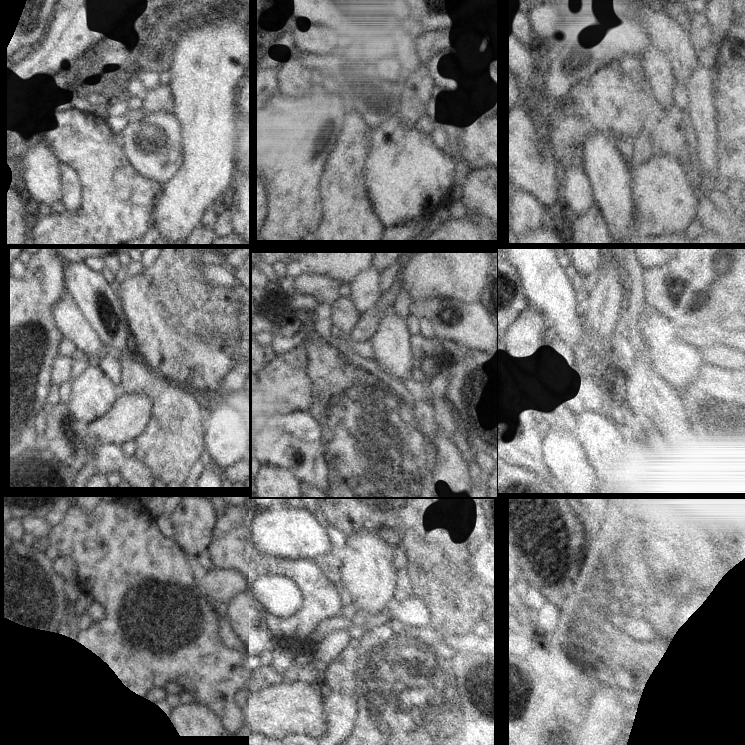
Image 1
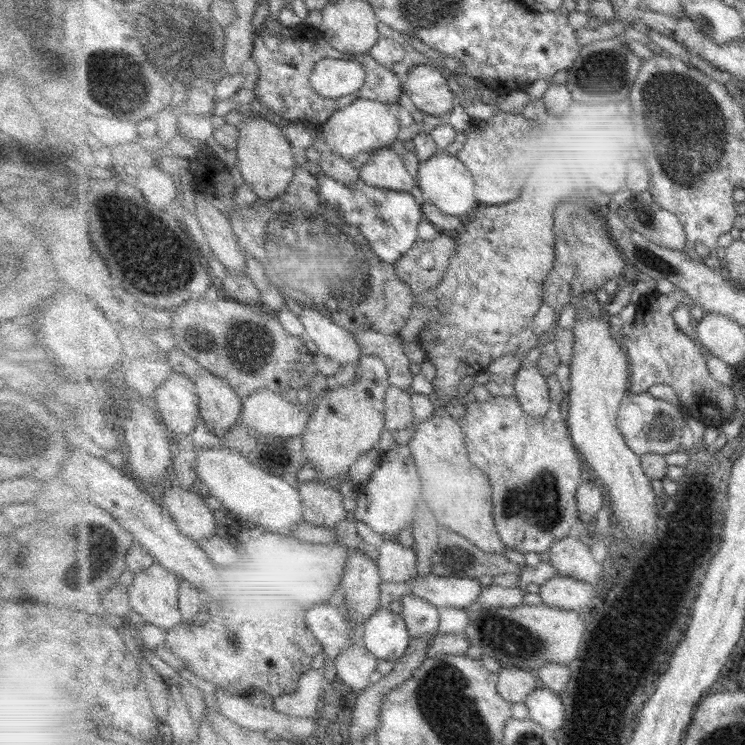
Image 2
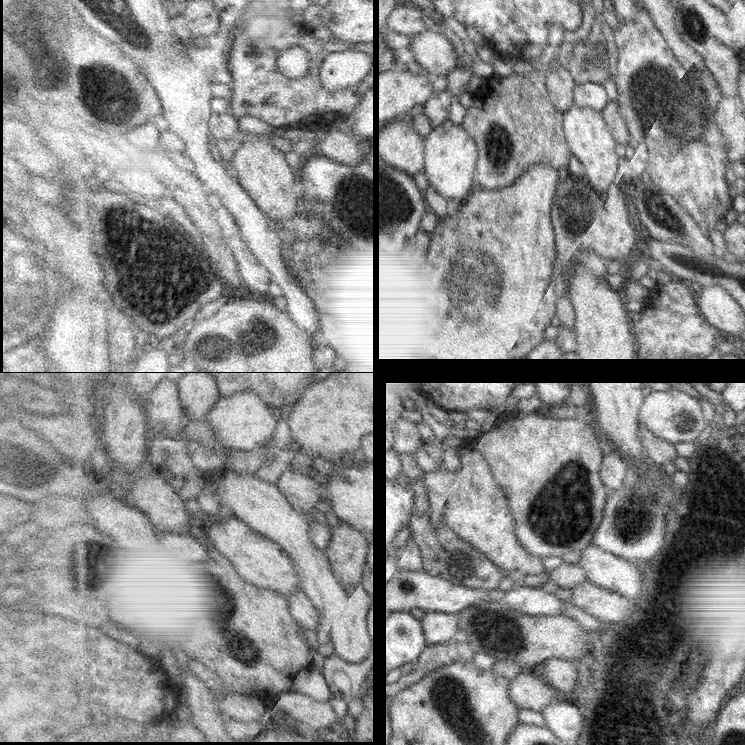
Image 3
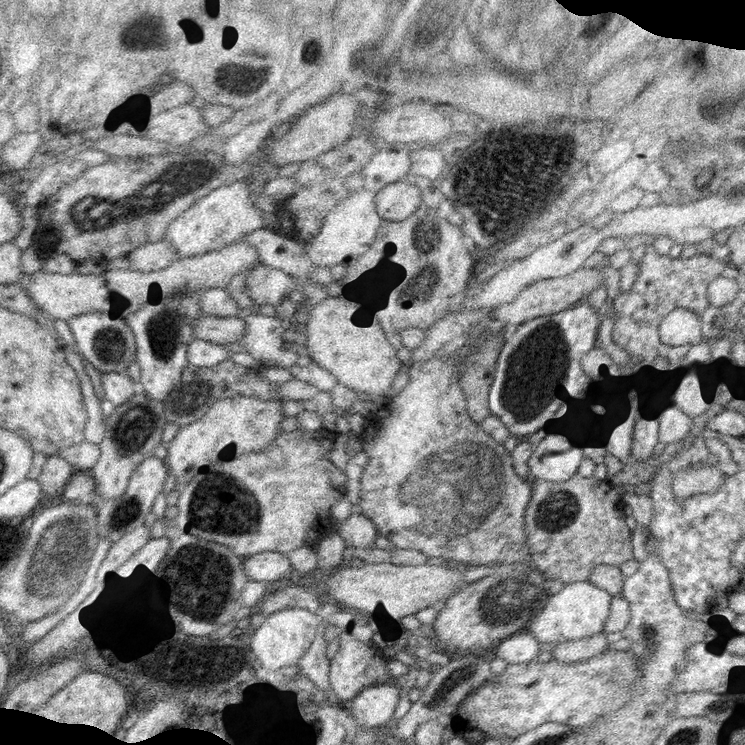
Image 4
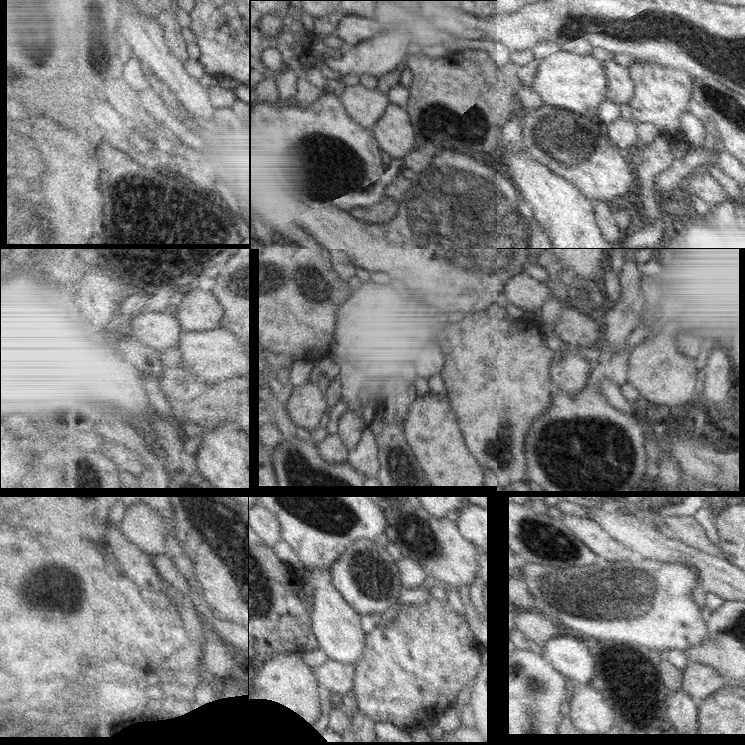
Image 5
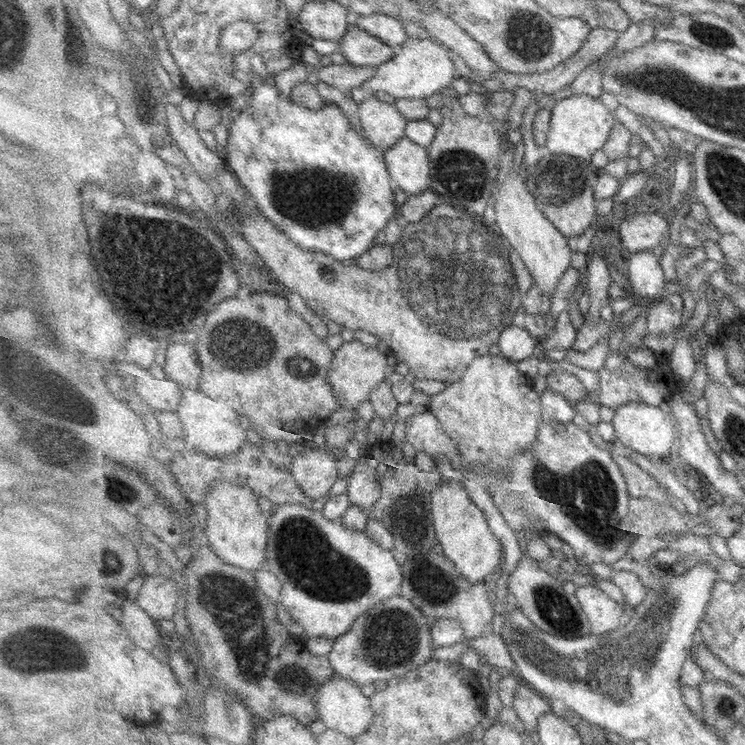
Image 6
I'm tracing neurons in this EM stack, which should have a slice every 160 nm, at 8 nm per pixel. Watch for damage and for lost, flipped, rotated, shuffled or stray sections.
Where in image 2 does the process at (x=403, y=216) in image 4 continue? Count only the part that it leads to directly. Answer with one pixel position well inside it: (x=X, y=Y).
(x=221, y=407)

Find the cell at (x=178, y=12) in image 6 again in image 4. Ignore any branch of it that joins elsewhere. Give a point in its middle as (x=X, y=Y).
(x=661, y=285)

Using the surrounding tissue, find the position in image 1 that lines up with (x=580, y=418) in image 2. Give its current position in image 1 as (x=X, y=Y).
(x=216, y=188)

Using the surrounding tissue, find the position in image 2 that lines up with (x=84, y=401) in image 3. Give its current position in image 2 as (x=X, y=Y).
(x=86, y=377)

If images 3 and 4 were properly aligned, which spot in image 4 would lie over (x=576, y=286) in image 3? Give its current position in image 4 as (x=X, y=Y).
(x=414, y=579)

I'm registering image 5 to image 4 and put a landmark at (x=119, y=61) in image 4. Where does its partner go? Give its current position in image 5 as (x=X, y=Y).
(x=98, y=599)

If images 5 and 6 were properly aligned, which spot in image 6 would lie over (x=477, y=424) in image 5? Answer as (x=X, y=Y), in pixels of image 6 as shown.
(x=499, y=493)

